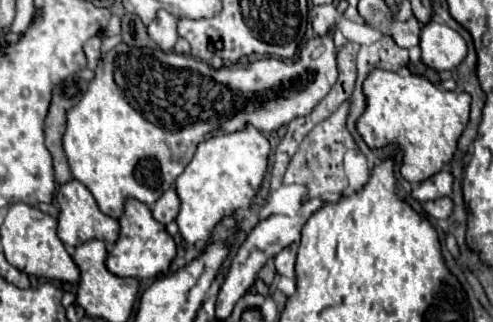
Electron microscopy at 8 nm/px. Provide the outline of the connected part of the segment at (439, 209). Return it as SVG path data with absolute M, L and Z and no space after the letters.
M442 197L442 199L436 199L436 201L426 201L424 205L424 211L434 217L434 219L448 219L452 215L452 209L454 209L454 203L450 197Z

